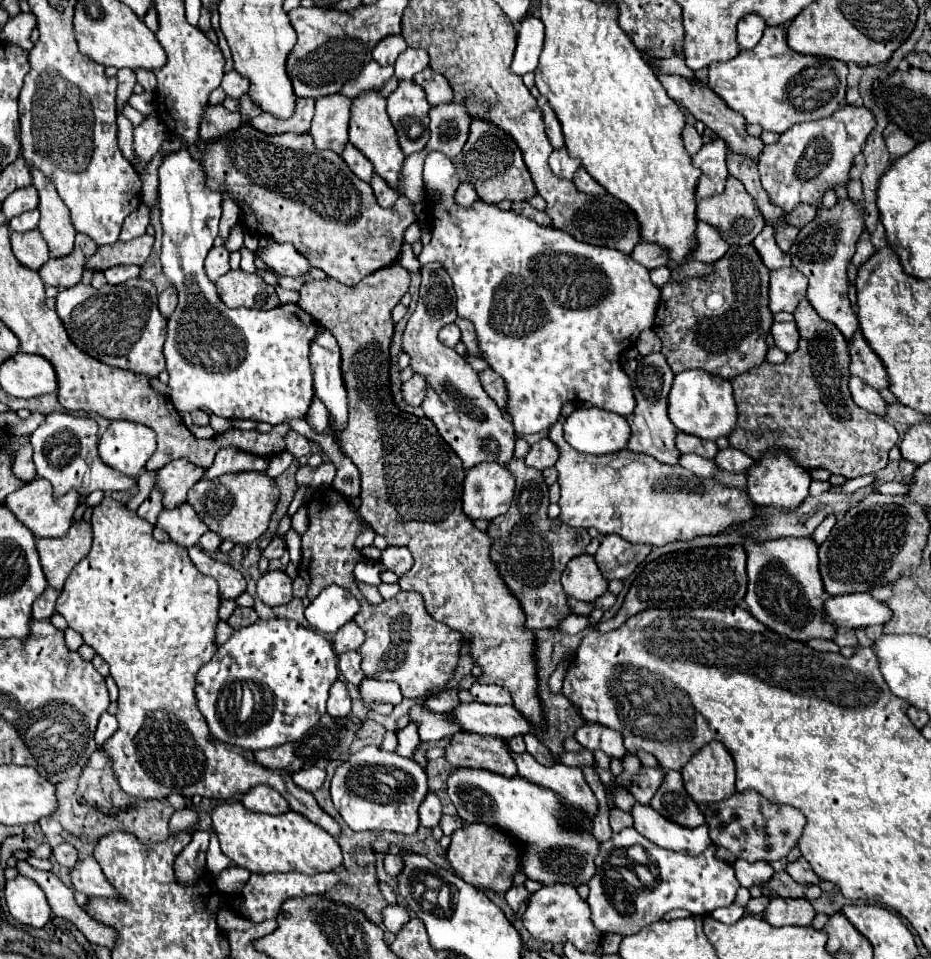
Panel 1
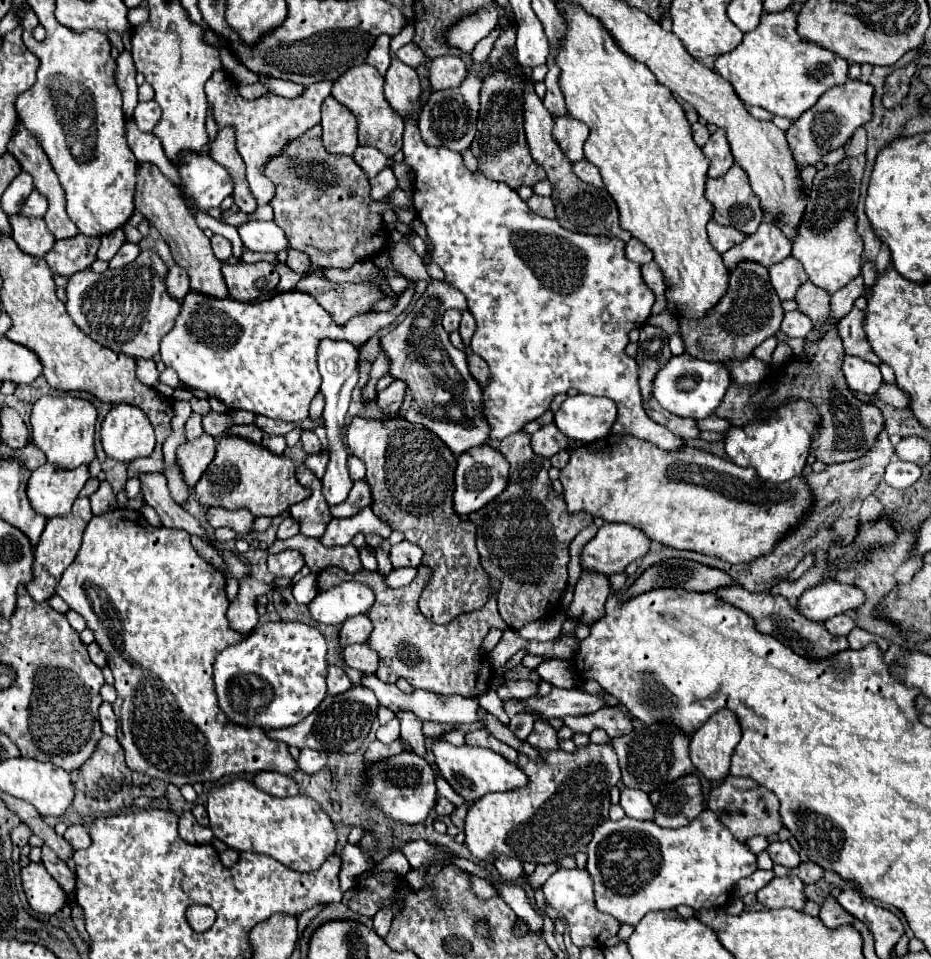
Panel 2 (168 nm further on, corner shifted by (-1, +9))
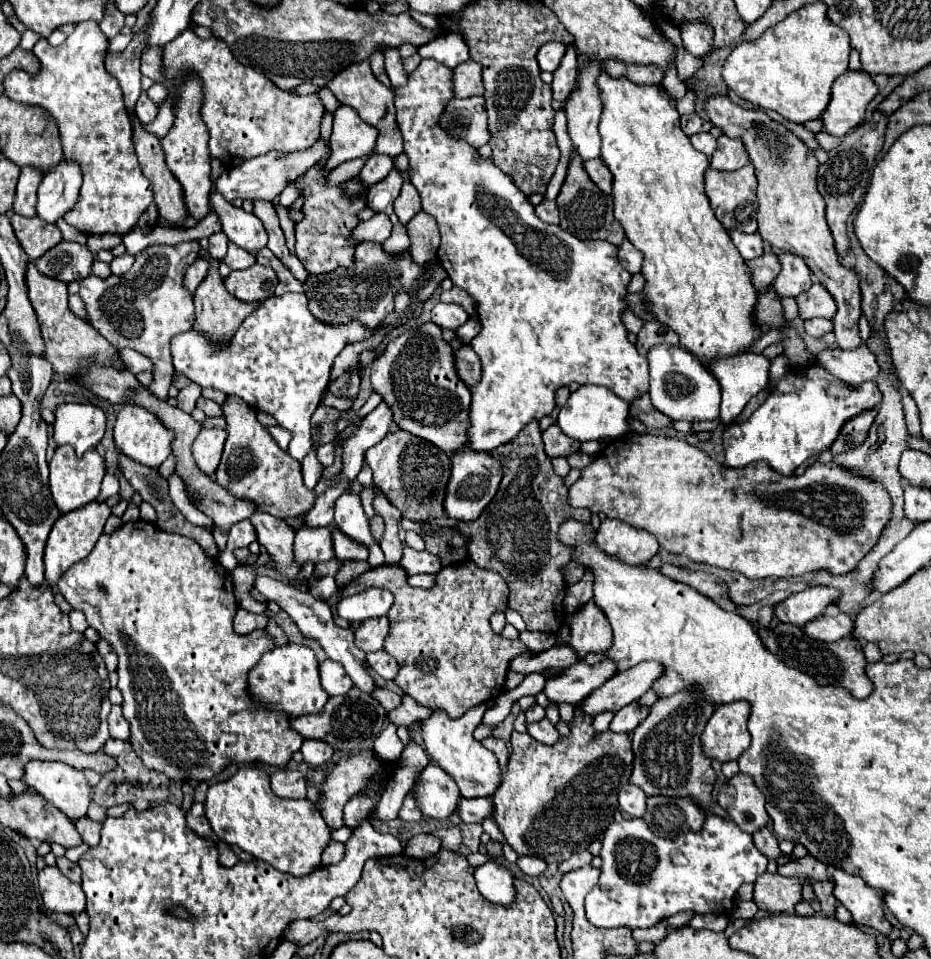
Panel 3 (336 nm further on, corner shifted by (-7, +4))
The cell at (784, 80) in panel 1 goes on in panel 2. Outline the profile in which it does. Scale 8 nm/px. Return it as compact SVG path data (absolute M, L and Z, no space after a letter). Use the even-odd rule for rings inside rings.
M789 8L779 14L763 14L759 28L747 32L743 42L729 54L715 60L715 70L733 84L737 96L747 106L761 106L773 116L797 120L805 110L815 106L819 96L847 80L847 60L835 52L809 44L797 34L797 12Z

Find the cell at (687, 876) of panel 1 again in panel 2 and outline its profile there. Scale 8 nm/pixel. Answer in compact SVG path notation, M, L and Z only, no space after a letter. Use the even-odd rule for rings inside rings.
M703 810L693 824L677 830L629 816L619 822L607 820L593 832L593 840L587 846L587 872L595 884L599 912L611 914L631 926L637 926L647 912L673 910L679 904L695 910L723 906L733 886L755 870L755 854L727 832L727 826L711 810ZM639 832L645 832L645 840L639 838ZM631 848L647 850L645 858L633 860L629 856Z

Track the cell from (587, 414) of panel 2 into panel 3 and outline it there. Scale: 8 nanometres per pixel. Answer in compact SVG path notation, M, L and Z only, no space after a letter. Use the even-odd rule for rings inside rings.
M581 385L577 391L573 391L567 399L567 403L561 407L557 425L567 433L567 437L575 437L577 441L593 441L593 439L617 439L629 431L627 423L629 405L617 397L611 389L601 385Z

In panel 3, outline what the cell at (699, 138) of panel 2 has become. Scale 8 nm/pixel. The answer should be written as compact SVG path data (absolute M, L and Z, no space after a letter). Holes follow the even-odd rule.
M697 133L697 135L691 137L691 145L693 145L697 151L705 153L707 157L711 157L717 143L715 143L715 139L711 137L711 133Z

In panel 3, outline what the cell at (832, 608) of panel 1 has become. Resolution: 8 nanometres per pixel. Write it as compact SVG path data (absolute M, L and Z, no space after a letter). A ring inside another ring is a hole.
M809 587L805 591L793 593L781 603L775 605L775 617L781 623L791 625L805 625L807 621L813 621L815 617L823 615L825 607L833 603L839 597L837 589L831 587Z

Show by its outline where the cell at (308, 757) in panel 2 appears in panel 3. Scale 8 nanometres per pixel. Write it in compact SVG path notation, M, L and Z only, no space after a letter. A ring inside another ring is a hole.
M305 739L301 753L309 765L323 765L325 761L333 757L333 749L325 741L319 741L319 739Z

